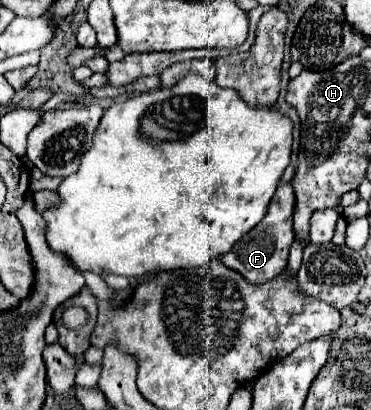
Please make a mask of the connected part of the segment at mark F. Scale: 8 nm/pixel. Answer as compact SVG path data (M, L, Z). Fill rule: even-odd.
M280 184L276 194L270 200L270 208L264 216L264 220L254 226L228 254L222 254L220 260L230 270L238 270L238 274L244 276L244 280L250 280L250 284L262 284L272 280L274 276L280 276L288 264L288 252L294 242L292 232L292 216L294 216L294 190L292 184Z

